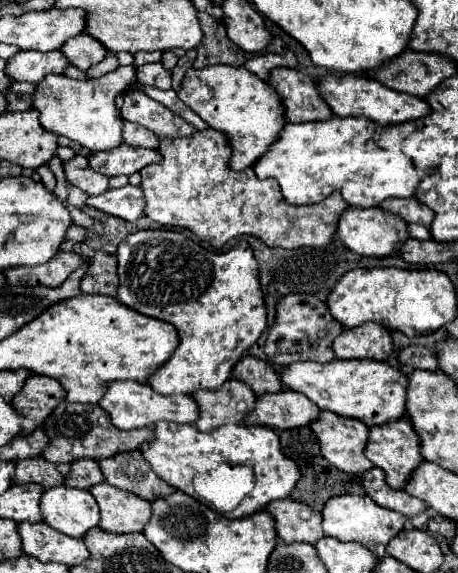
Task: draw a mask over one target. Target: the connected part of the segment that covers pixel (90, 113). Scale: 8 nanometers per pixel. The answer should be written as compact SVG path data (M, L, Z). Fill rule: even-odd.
M120 66L116 72L110 72L108 76L102 76L98 80L72 80L62 74L50 74L46 76L46 80L40 80L36 84L32 108L40 112L40 124L48 132L80 142L84 148L92 152L110 150L114 146L120 146L122 142L130 146L158 148L158 140L154 132L138 124L124 122L114 106L116 96L126 92L134 80L136 80L136 72L132 66Z

